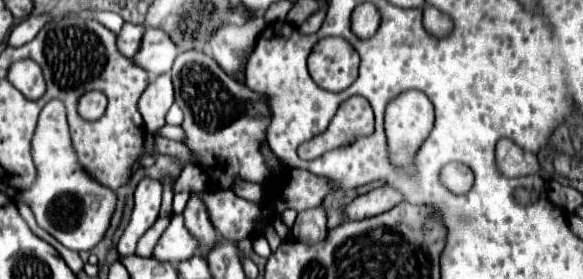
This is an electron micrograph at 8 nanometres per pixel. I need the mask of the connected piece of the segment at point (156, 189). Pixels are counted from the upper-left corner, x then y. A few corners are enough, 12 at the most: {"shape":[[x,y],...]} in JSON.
{"shape":[[143,179],[123,237],[121,257],[135,255],[139,237],[157,221],[161,185]]}

